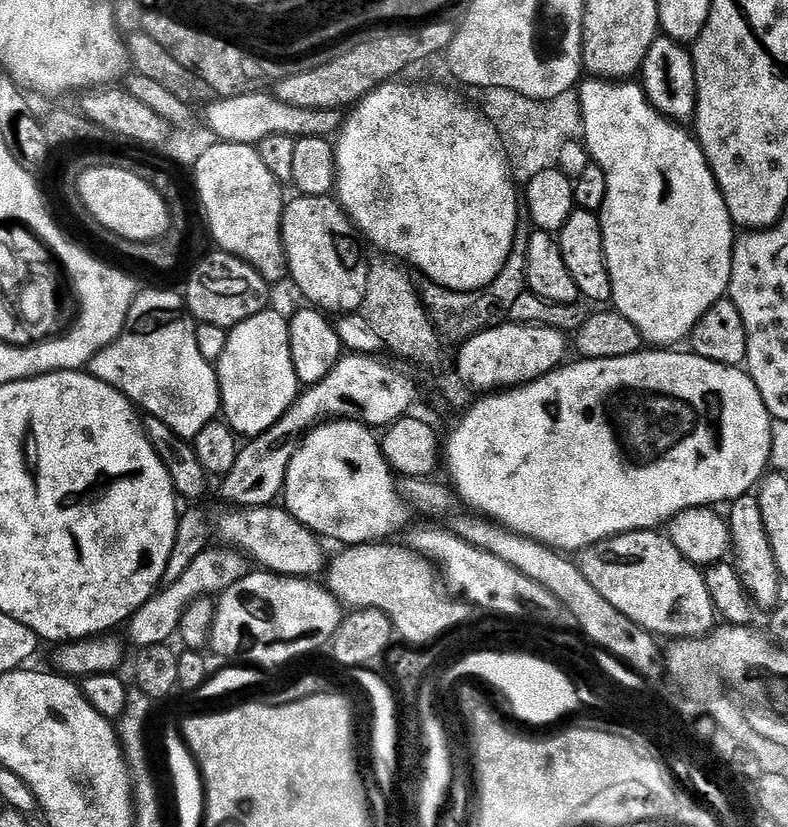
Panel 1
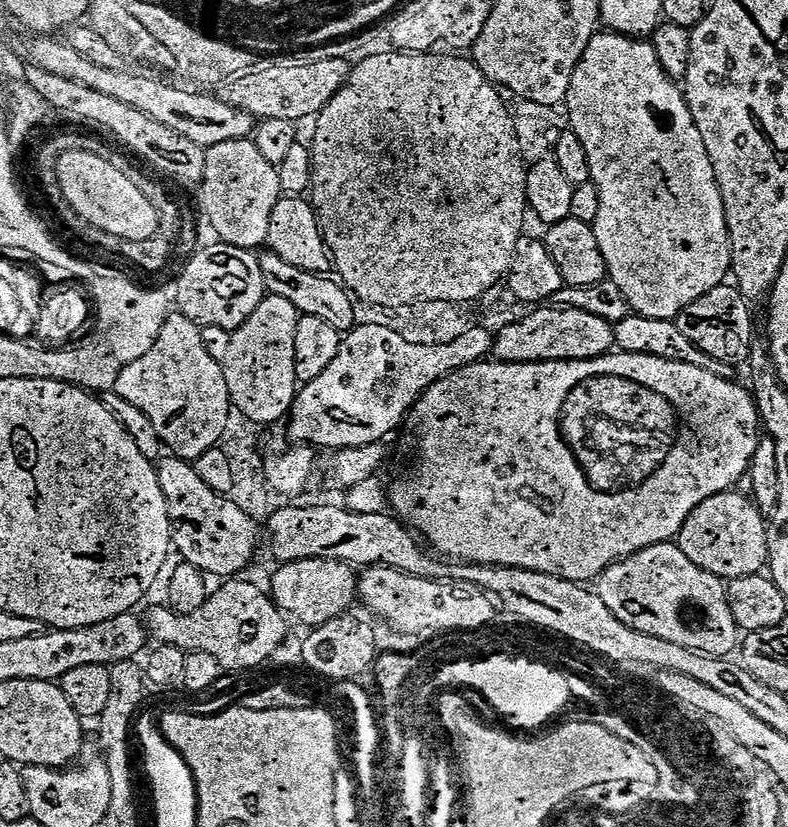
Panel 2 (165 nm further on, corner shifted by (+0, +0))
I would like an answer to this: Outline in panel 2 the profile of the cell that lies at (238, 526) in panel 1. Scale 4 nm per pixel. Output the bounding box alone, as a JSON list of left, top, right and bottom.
[158,455,261,577]

